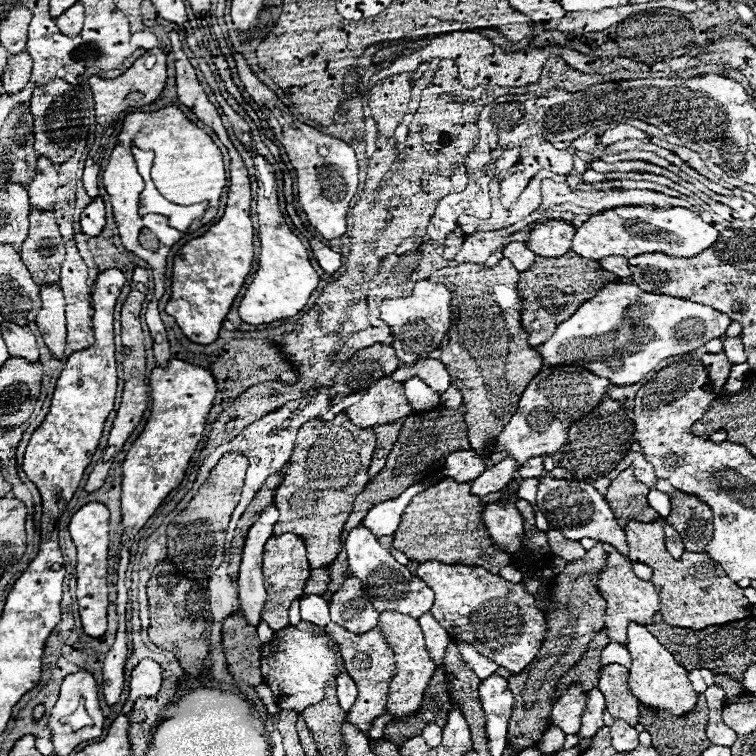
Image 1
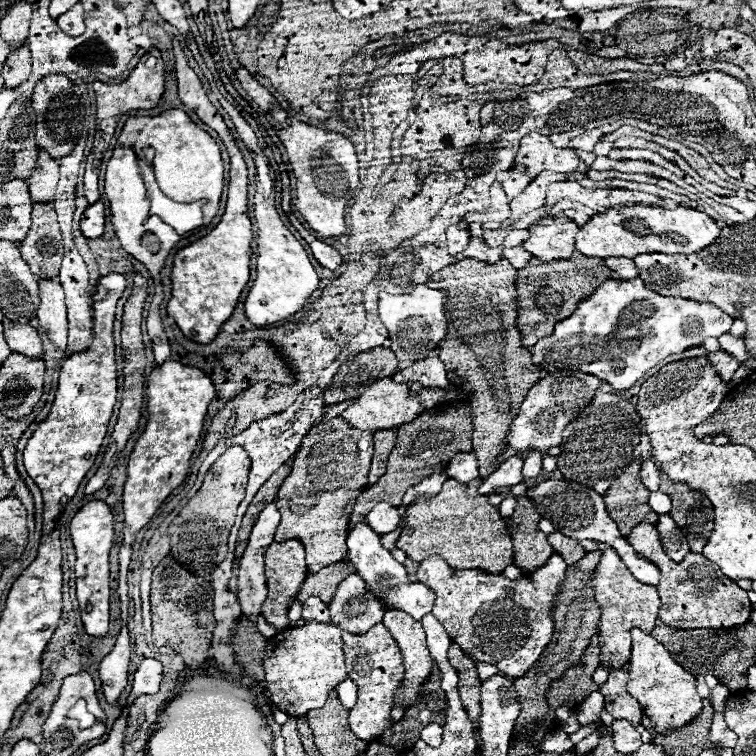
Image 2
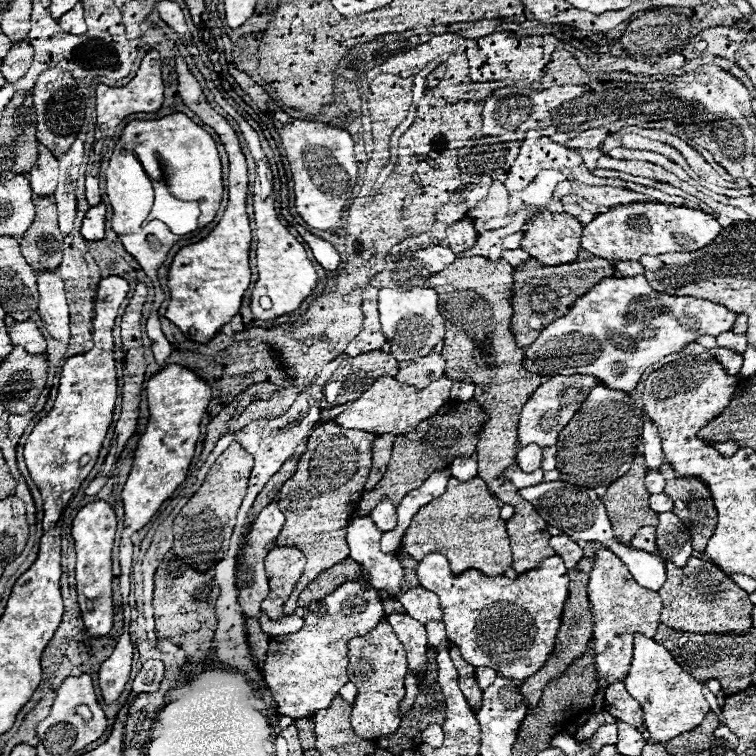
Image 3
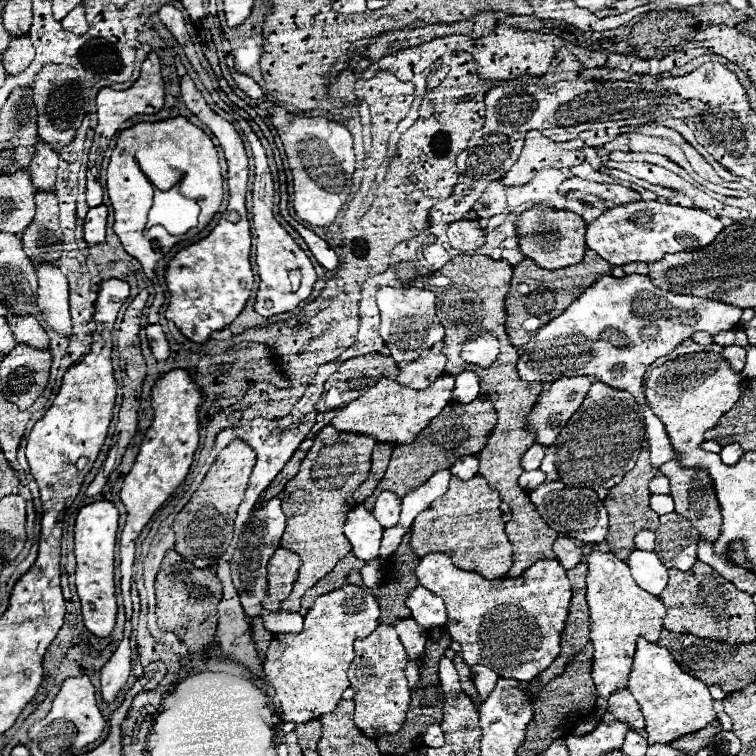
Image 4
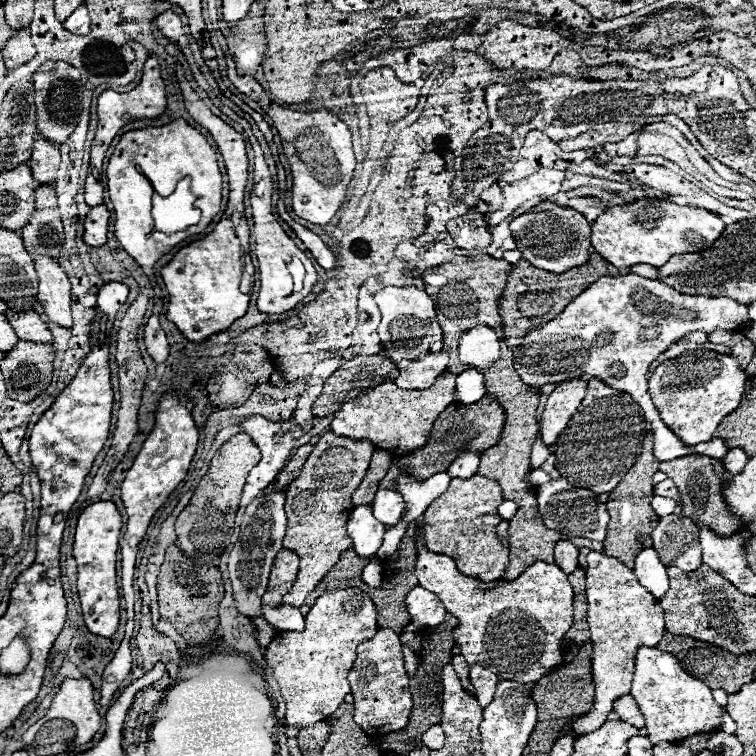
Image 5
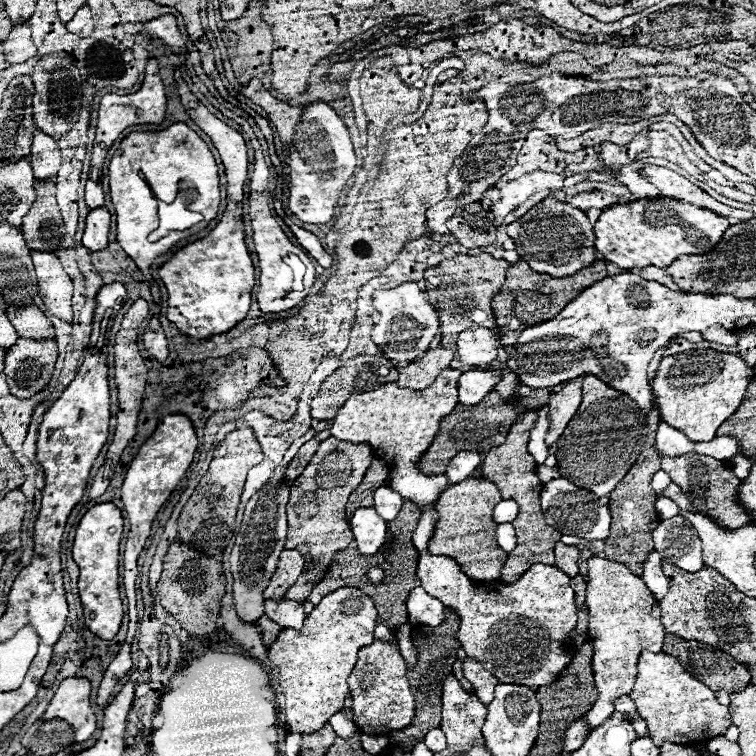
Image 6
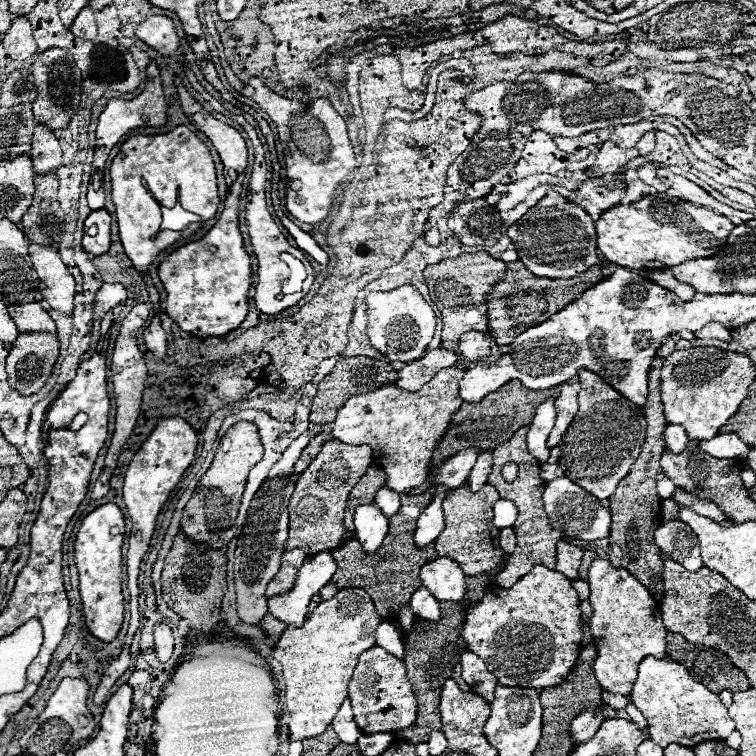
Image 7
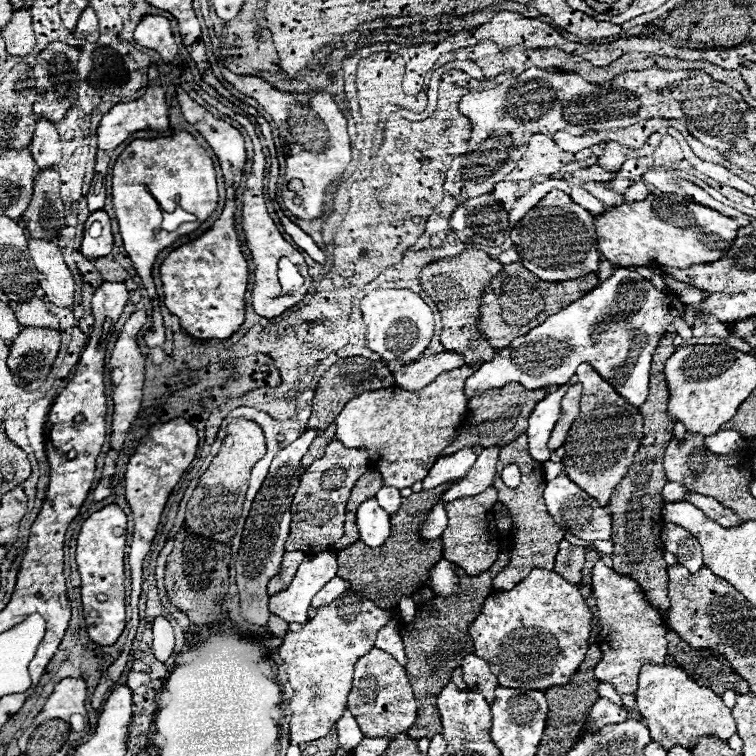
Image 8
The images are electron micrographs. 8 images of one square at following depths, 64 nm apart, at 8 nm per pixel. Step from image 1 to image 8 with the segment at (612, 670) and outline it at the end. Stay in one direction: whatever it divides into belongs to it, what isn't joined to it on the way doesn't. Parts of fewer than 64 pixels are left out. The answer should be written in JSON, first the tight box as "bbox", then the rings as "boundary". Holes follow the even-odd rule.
{"bbox":[596,682,622,704],"boundary":[[[602,682],[602,684],[600,684],[596,690],[598,690],[600,698],[612,700],[614,704],[622,704],[622,698],[620,698],[620,694],[618,694],[618,692],[616,692],[616,690],[614,690],[610,684],[604,684],[604,682]]]}

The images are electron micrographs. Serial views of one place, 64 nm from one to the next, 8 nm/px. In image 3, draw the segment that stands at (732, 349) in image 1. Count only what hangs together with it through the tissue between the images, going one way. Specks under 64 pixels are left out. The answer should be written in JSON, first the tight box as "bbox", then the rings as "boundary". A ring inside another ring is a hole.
{"bbox":[716,332,748,354],"boundary":[[[722,332],[722,336],[718,336],[716,340],[718,340],[720,348],[730,348],[730,350],[740,352],[740,354],[744,354],[744,350],[748,346],[746,338],[740,334],[734,334],[734,332]]]}

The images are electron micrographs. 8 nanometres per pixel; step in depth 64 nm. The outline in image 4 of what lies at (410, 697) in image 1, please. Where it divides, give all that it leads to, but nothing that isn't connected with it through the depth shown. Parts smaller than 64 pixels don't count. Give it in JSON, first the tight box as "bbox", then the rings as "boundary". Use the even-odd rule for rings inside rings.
{"bbox":[394,618,428,660],"boundary":[[[402,618],[394,622],[394,628],[408,652],[410,660],[420,660],[422,652],[424,652],[424,644],[428,640],[428,632],[424,626],[416,624],[412,618]]]}

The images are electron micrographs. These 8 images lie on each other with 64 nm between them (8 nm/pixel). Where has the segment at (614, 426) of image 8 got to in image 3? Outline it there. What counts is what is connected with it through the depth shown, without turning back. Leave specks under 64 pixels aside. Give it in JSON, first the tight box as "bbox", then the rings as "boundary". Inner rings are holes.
{"bbox":[556,386,644,488],"boundary":[[[596,386],[578,414],[574,414],[558,436],[556,460],[560,474],[570,484],[582,484],[586,488],[608,486],[622,476],[622,472],[626,472],[636,458],[636,448],[642,442],[642,426],[644,412],[626,392]]]}

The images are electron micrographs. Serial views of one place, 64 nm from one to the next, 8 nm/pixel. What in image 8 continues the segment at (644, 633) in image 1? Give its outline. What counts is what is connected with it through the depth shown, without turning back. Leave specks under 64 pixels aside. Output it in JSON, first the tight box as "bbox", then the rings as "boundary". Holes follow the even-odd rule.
{"bbox":[634,664,736,750],"boundary":[[[644,664],[638,674],[638,688],[634,692],[636,706],[646,720],[650,736],[654,742],[660,742],[666,750],[670,746],[694,748],[702,736],[718,736],[728,740],[736,734],[736,722],[730,708],[724,706],[718,694],[710,688],[698,686],[688,674],[674,664]]]}

